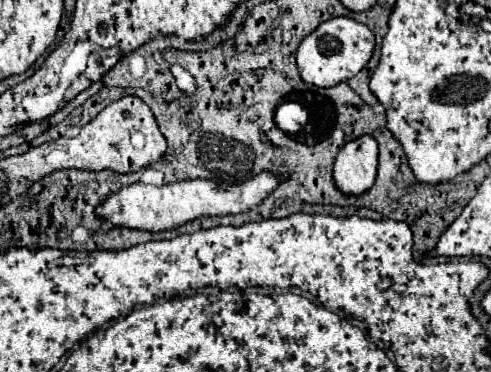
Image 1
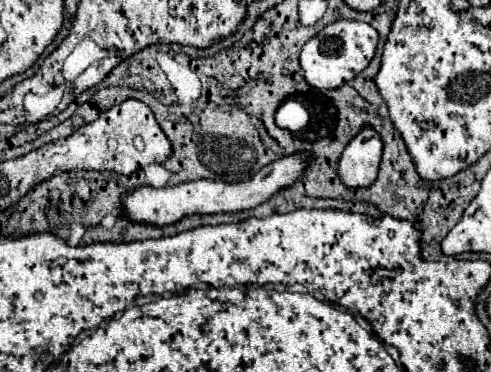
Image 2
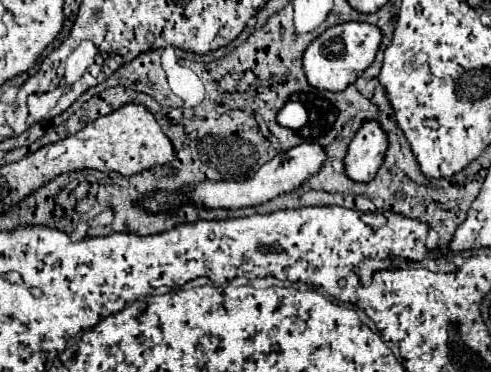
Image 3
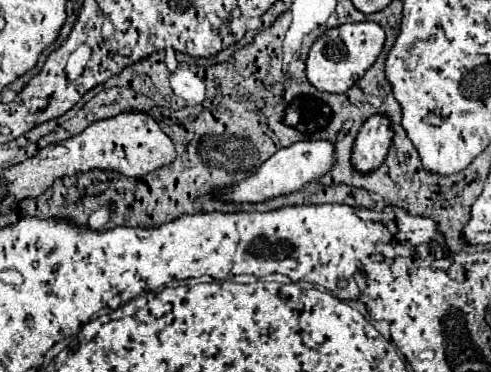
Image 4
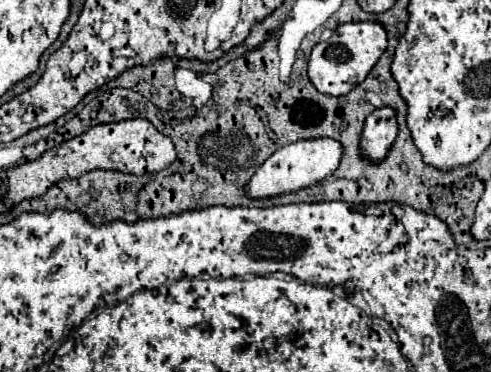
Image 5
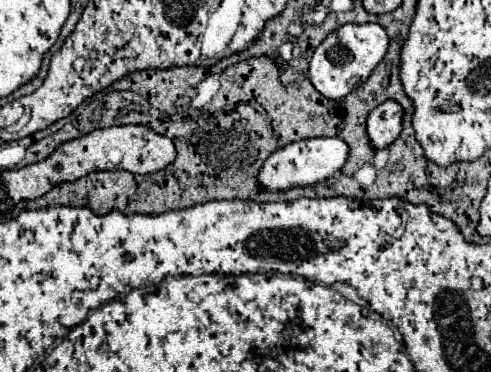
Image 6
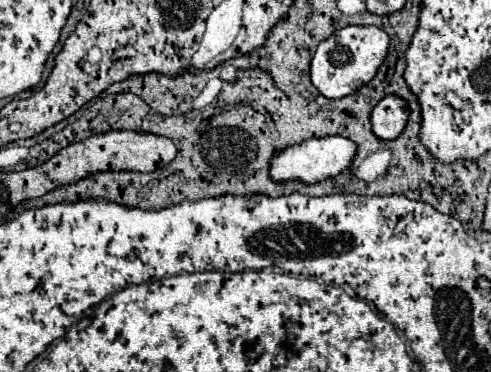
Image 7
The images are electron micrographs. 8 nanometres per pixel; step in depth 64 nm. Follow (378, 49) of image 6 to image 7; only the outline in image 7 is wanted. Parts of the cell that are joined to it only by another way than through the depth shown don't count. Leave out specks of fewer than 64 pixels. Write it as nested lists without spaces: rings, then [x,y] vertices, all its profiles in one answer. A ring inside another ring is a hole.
[[[344,26],[316,48],[310,64],[312,84],[322,96],[330,100],[344,98],[374,78],[378,66],[388,54],[388,46],[390,38],[378,26]]]

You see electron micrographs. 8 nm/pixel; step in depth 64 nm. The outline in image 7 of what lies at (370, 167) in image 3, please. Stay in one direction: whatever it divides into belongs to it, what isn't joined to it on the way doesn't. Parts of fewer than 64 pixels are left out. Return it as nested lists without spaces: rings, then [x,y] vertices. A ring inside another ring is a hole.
[[[398,96],[382,98],[374,106],[372,116],[370,116],[372,132],[380,140],[394,140],[394,138],[398,138],[400,132],[406,126],[406,120],[408,120],[408,108],[406,108],[404,100],[400,100]]]

